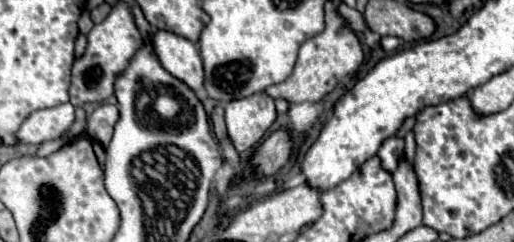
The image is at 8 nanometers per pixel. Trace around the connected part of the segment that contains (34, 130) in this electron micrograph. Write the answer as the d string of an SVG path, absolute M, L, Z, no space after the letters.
M71 103L35 111L21 125L19 141L33 143L33 145L41 145L45 141L55 141L71 129L73 121L75 121L75 107Z

